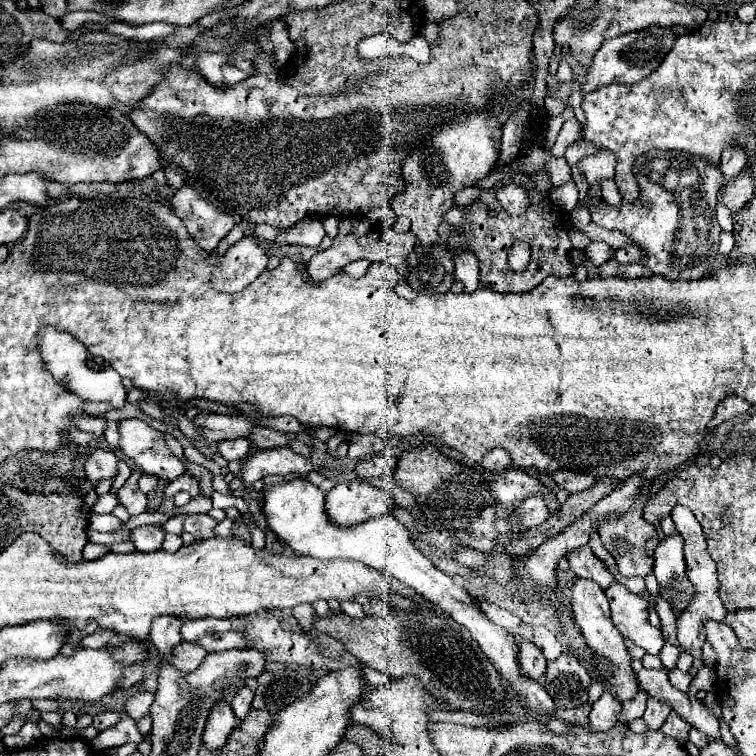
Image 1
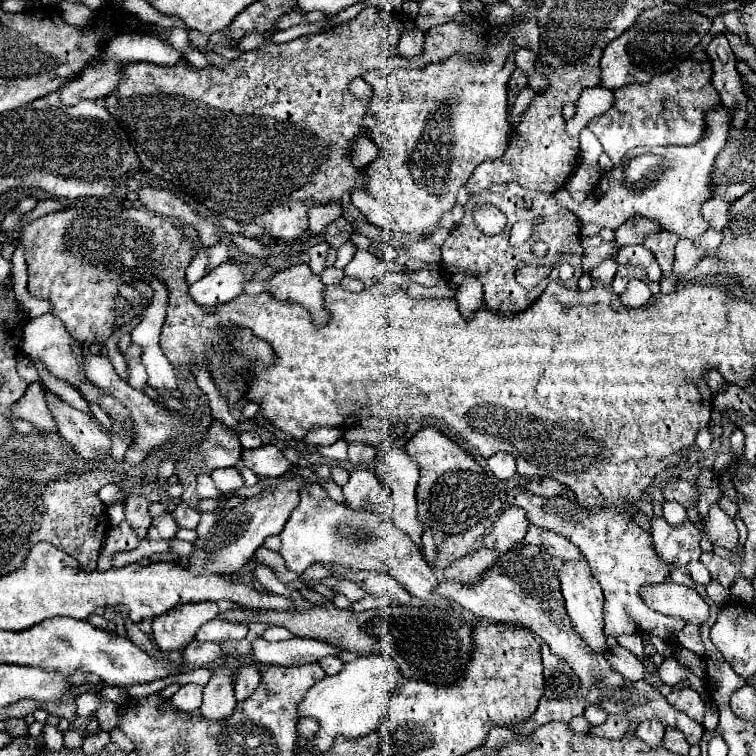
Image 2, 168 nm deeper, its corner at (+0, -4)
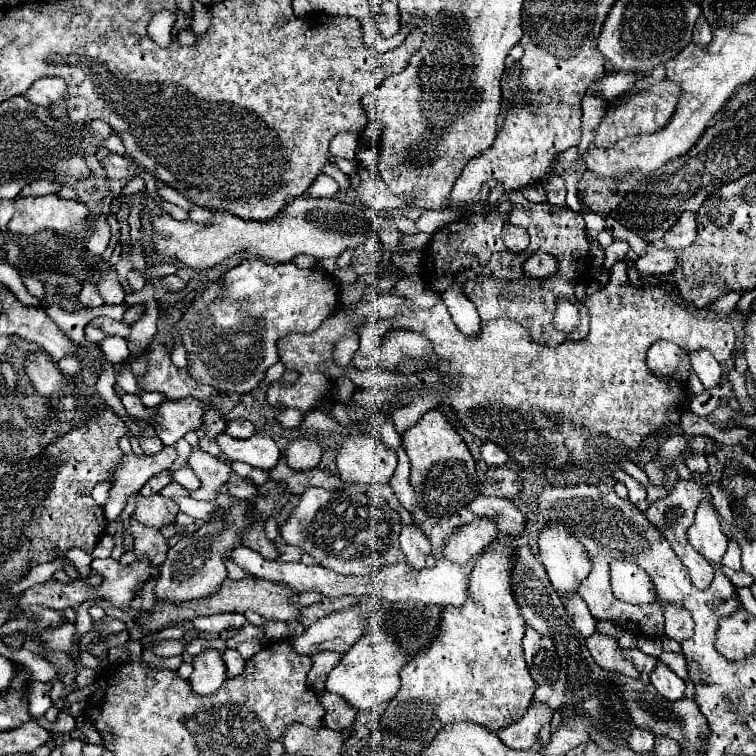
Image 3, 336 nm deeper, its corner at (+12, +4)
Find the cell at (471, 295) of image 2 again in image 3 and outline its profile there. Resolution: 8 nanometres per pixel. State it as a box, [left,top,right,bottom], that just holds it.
[442,285,480,335]

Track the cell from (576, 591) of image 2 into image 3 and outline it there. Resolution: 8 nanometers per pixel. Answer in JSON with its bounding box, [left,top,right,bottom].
[538,523,590,597]

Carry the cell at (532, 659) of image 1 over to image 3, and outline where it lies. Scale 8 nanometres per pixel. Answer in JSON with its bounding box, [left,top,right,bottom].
[382,537,536,743]

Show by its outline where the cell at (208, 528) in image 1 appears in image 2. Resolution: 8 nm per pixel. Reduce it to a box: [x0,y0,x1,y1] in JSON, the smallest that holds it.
[174,501,200,529]

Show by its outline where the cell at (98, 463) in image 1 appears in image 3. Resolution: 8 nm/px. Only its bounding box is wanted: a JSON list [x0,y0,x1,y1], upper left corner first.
[24,351,64,397]

